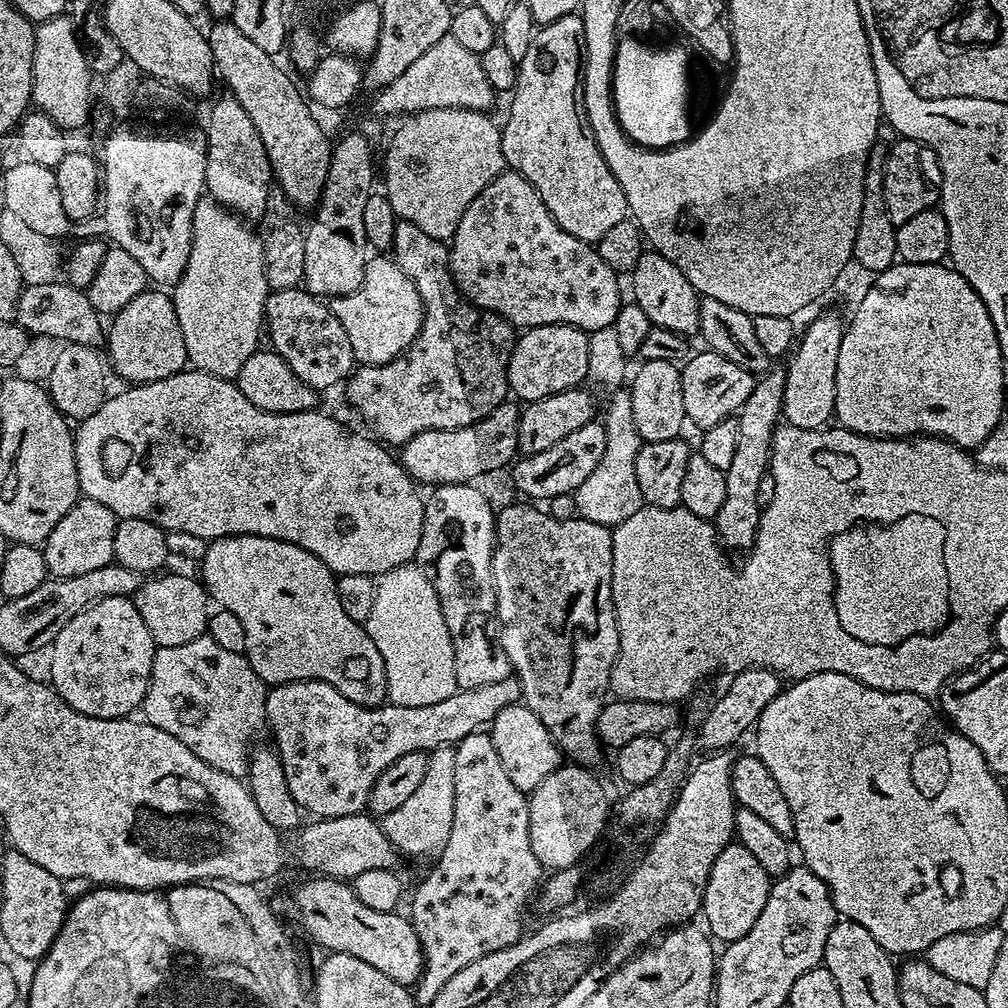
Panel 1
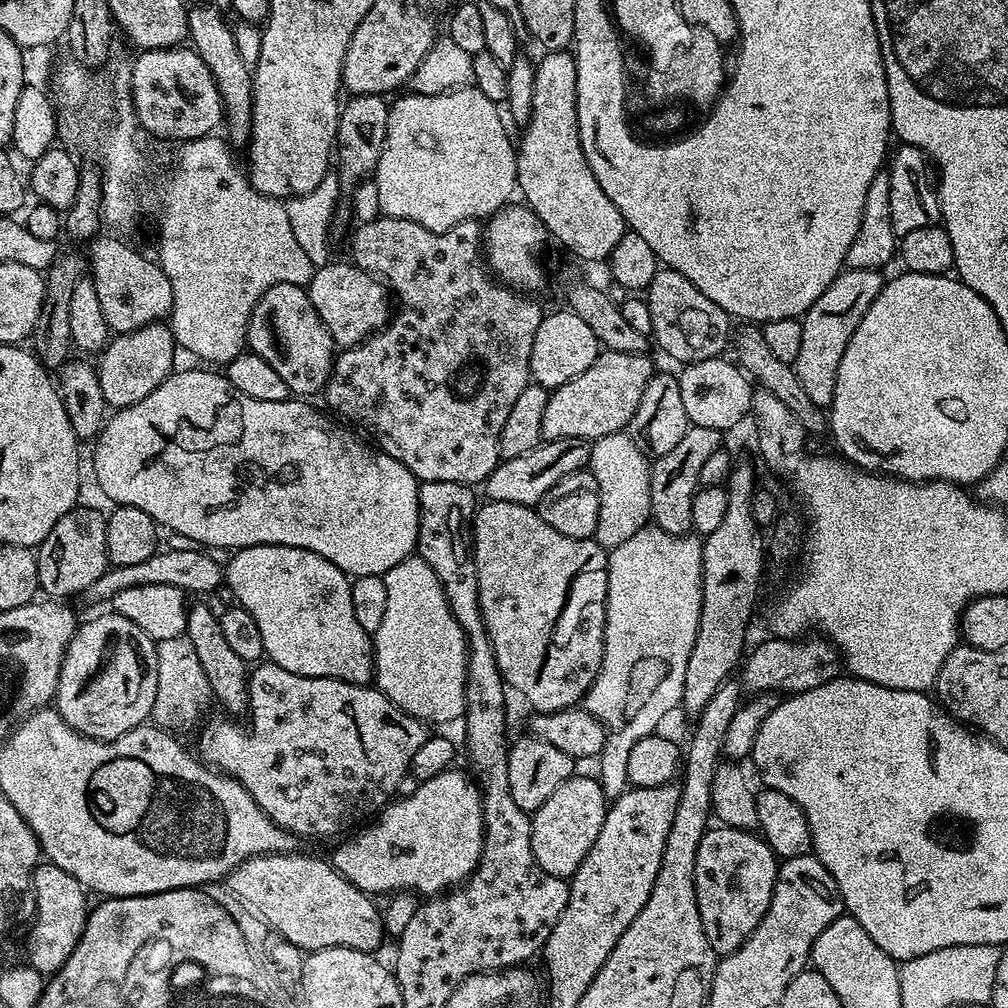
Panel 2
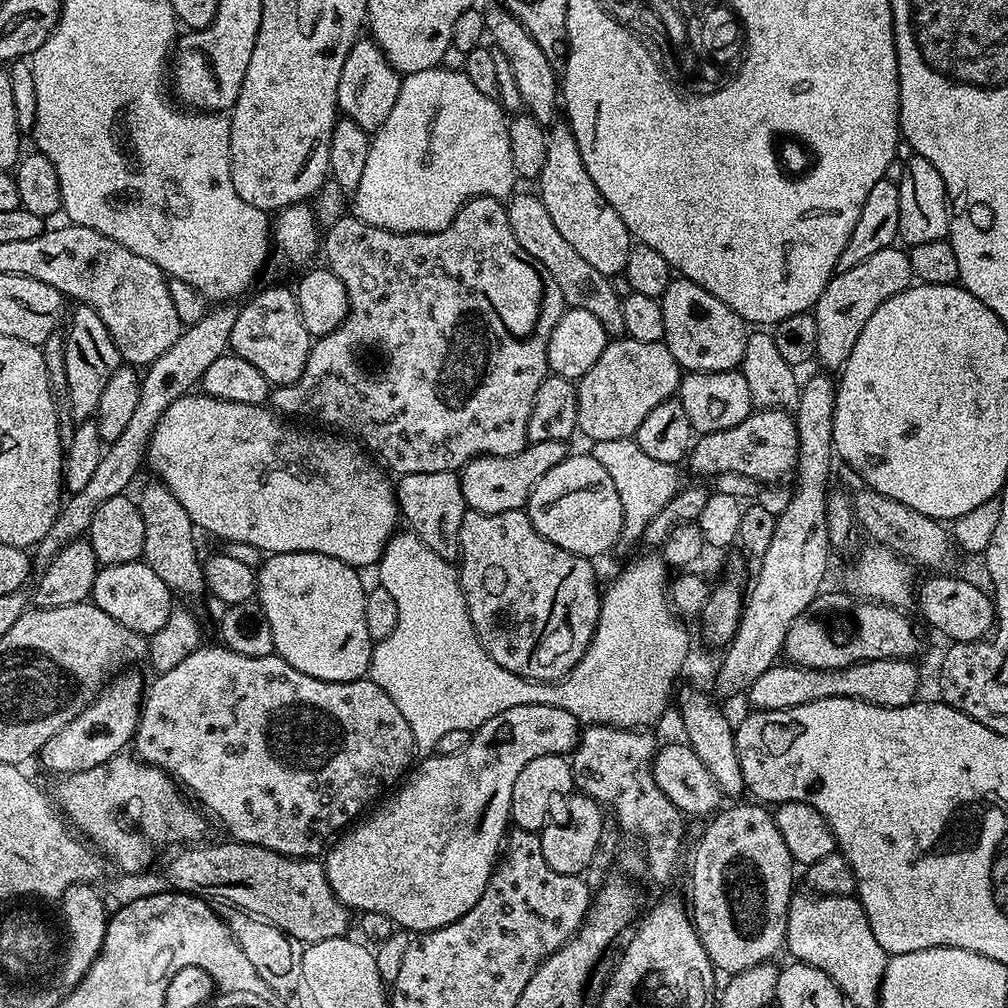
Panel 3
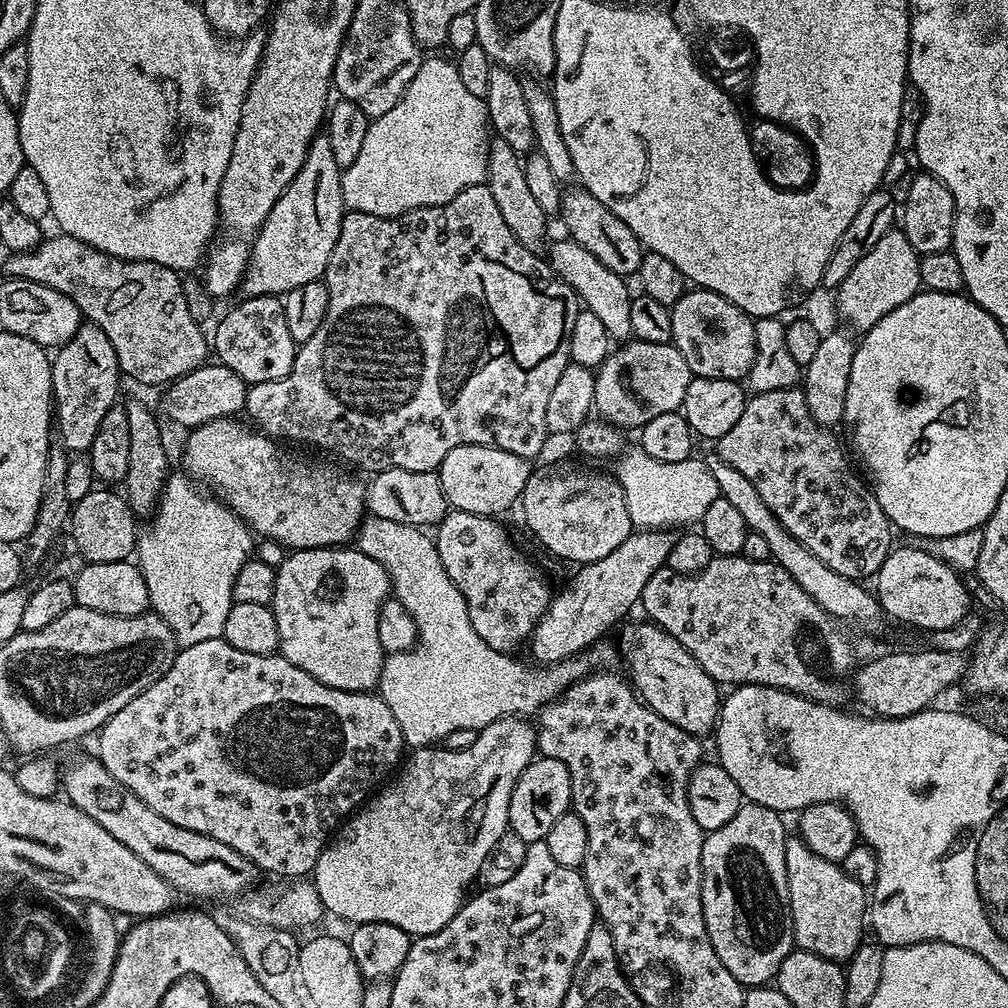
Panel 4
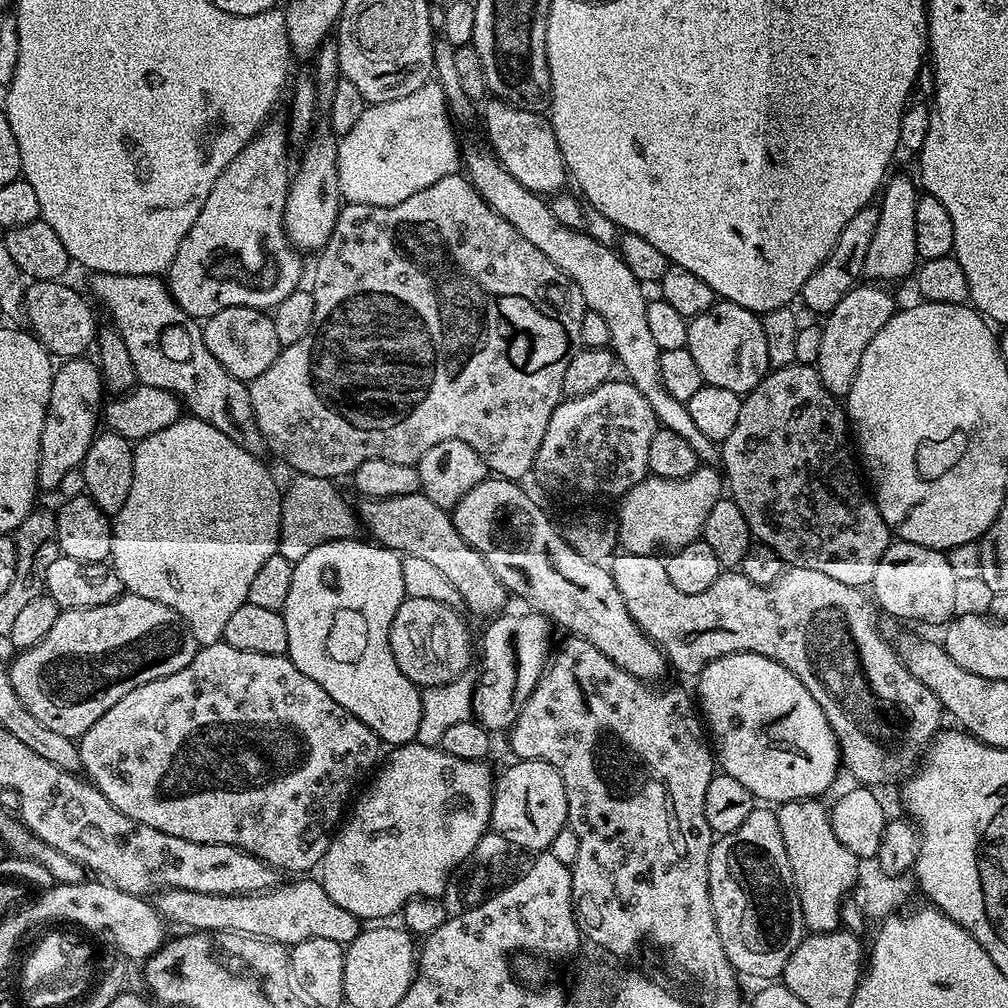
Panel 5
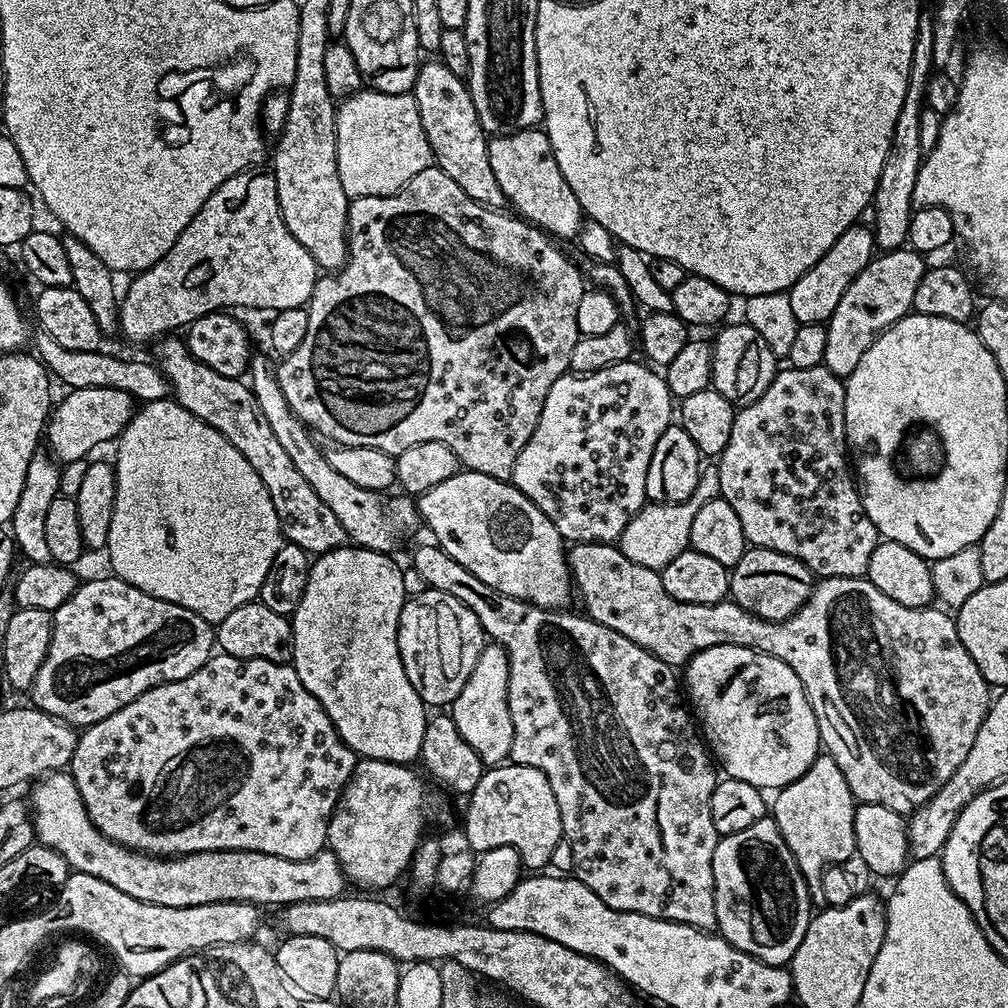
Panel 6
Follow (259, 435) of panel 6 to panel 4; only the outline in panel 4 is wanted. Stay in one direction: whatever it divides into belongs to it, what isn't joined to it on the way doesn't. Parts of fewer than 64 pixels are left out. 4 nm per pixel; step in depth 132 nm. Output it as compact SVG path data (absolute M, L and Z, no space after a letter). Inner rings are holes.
M55 235L49 240L48 237L41 239L37 248L28 252L11 253L4 264L3 275L13 280L45 284L66 294L66 298L70 298L78 306L81 317L89 324L97 324L102 334L110 338L110 346L114 346L120 371L127 379L129 376L140 384L167 386L206 363L210 356L210 340L206 332L204 336L203 330L196 325L196 320L188 309L188 300L184 297L183 286L180 285L181 273L175 268L167 268L154 262L123 260L102 250L94 250L94 246L78 242L78 238L73 236Z

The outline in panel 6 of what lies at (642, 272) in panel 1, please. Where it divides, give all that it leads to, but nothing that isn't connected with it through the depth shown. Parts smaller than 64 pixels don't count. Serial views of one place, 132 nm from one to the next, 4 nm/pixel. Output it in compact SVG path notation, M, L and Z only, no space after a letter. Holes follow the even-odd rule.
M728 322L719 329L712 346L712 383L718 394L722 394L734 406L743 406L762 398L766 386L776 377L778 371L778 357L766 346L762 334L754 330L749 324Z

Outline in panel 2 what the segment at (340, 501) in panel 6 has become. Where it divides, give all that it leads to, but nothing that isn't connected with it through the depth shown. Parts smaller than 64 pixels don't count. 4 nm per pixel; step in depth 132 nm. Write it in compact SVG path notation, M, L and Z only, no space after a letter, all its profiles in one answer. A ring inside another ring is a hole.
M488 500L481 503L472 517L470 529L470 547L472 558L476 561L478 574L478 602L482 610L482 618L486 622L488 637L496 655L500 672L504 676L505 685L516 692L521 692L530 703L536 707L537 713L557 712L563 708L575 708L584 699L590 686L596 681L604 657L604 627L606 626L606 610L608 609L608 558L609 549L606 549L595 538L579 540L570 538L566 534L558 534L550 522L542 522L539 511L535 507L518 502L498 502Z

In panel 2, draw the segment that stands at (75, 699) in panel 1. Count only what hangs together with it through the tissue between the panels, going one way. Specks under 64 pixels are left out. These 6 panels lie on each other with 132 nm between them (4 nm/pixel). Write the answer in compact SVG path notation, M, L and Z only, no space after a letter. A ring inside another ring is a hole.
M106 612L77 627L67 646L59 684L56 687L54 706L76 732L94 740L116 740L122 734L141 727L152 714L154 699L157 697L158 668L157 643L134 622L113 612Z

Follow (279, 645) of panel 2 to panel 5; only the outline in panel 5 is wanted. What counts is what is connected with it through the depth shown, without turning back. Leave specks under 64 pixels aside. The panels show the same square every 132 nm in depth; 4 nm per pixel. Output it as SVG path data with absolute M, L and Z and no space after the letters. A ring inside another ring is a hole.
M341 538L314 546L306 558L292 565L290 594L282 613L288 639L286 655L306 678L314 678L338 706L366 722L385 745L410 744L416 740L422 722L422 692L417 684L406 678L406 674L402 674L402 670L398 670L394 650L390 650L390 626L394 614L398 614L398 606L406 598L402 556L395 548L360 539Z

